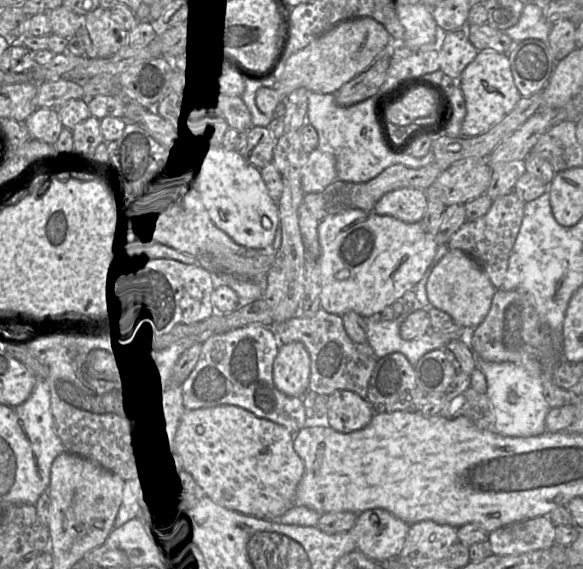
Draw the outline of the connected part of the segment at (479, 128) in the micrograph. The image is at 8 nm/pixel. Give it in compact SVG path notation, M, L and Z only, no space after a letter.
M495 51L478 52L475 59L462 72L459 86L466 106L461 137L475 137L488 132L499 124L522 98L514 84L507 54Z

